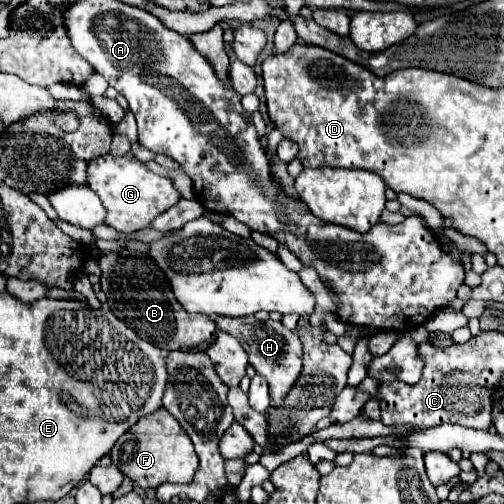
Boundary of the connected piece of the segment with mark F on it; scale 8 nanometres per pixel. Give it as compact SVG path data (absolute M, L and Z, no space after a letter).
M159 409L151 417L143 417L129 433L119 437L109 455L113 465L143 489L155 489L161 483L189 483L199 465L191 439L165 409Z

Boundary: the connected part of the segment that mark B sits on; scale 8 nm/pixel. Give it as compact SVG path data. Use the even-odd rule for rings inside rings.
M121 251L107 253L99 259L101 267L101 291L107 295L109 309L117 319L127 323L141 339L155 343L167 351L183 351L197 347L201 343L213 343L217 335L217 325L201 313L187 313L175 301L171 285L165 275L151 263L145 253Z

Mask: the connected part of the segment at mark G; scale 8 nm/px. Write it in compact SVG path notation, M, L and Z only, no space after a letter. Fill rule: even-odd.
M107 153L91 159L87 163L87 179L87 187L101 199L103 207L107 209L105 225L125 235L145 229L157 215L167 211L181 199L179 191L167 177L155 175L145 167L145 163L135 159L133 153L125 153L121 157L113 157Z

